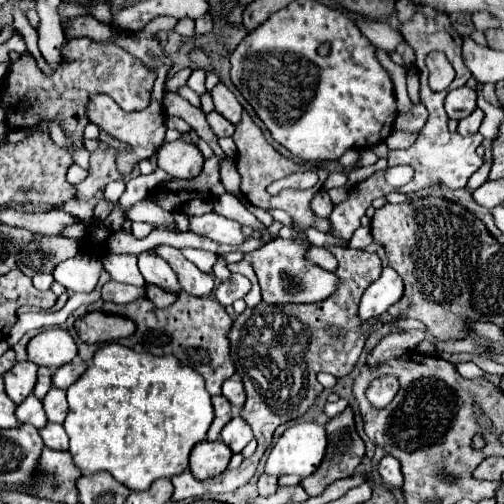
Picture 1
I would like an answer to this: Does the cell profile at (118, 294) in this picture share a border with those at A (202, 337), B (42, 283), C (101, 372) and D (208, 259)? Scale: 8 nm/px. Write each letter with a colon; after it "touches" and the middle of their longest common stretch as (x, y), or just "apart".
A: touches (126, 302)
B: apart
C: apart
D: apart

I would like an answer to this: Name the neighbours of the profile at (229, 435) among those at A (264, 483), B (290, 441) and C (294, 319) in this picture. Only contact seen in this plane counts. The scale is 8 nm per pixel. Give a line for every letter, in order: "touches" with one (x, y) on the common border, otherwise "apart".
A: apart
B: apart
C: touches (247, 423)

